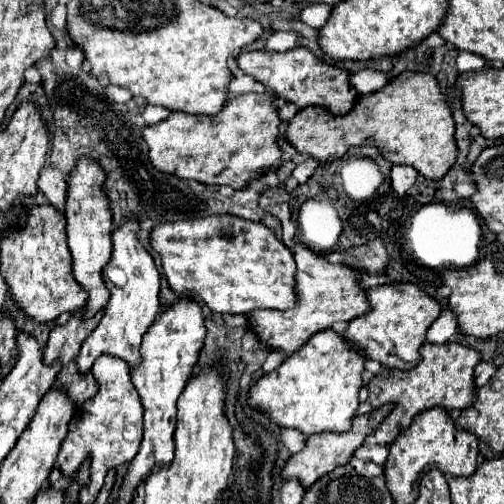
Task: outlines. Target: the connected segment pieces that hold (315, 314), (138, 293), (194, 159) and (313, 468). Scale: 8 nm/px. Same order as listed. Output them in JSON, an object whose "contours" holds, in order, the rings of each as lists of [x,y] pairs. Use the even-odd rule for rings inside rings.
{"contours":[[[[296,243],[294,257],[298,265],[298,303],[286,311],[254,311],[248,315],[250,325],[254,327],[260,341],[264,341],[272,349],[282,349],[288,355],[298,351],[302,343],[306,343],[312,335],[330,329],[334,323],[352,321],[370,311],[370,303],[366,301],[366,289],[360,285],[362,271],[344,263],[330,263],[326,257],[316,255],[302,243]]],[[[126,221],[120,227],[116,227],[112,233],[112,245],[114,245],[112,257],[110,257],[108,265],[102,269],[102,279],[110,291],[110,301],[106,305],[106,313],[100,319],[98,327],[82,343],[82,349],[78,355],[78,367],[82,373],[90,371],[94,359],[100,355],[114,355],[114,357],[126,359],[126,363],[130,367],[140,363],[138,349],[140,349],[142,335],[148,331],[148,327],[154,323],[154,317],[160,311],[160,303],[158,303],[160,273],[156,269],[152,255],[146,251],[146,247],[136,237],[136,223]],[[112,267],[122,269],[126,273],[126,283],[122,287],[118,287],[116,283],[110,281],[108,269],[112,269]]],[[[246,93],[240,97],[228,99],[224,109],[218,115],[188,115],[188,113],[170,113],[170,117],[158,125],[150,125],[144,129],[144,139],[150,147],[150,161],[160,171],[176,175],[178,179],[192,179],[206,186],[230,185],[232,189],[244,189],[250,179],[256,175],[276,169],[282,159],[282,151],[278,145],[280,123],[278,107],[274,105],[276,93]]],[[[388,403],[388,405],[378,407],[378,409],[374,409],[374,411],[366,413],[366,415],[358,415],[358,417],[354,419],[354,423],[352,423],[352,429],[350,429],[350,431],[344,431],[344,433],[324,431],[324,433],[314,433],[314,435],[310,435],[306,449],[300,451],[300,453],[296,453],[296,455],[292,455],[292,457],[288,459],[288,463],[286,463],[286,467],[284,467],[284,479],[298,477],[300,483],[304,483],[304,487],[310,487],[310,485],[314,485],[314,481],[318,481],[322,475],[330,473],[332,469],[336,469],[336,467],[340,467],[340,465],[346,465],[346,463],[352,459],[354,451],[356,451],[358,447],[362,447],[364,439],[380,427],[380,423],[386,419],[386,415],[392,413],[392,409],[394,409],[394,405]]]]}

